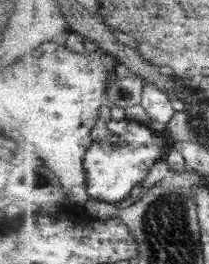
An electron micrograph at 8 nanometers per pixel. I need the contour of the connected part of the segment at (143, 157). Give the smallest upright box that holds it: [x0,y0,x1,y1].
[84,119,173,205]

